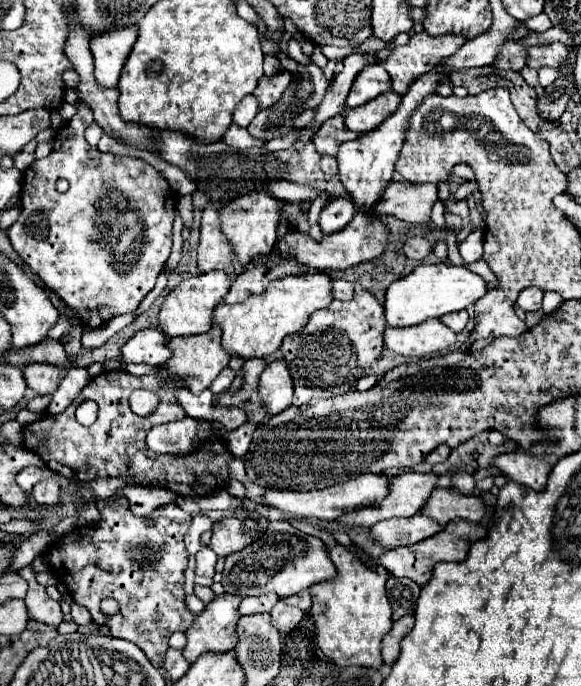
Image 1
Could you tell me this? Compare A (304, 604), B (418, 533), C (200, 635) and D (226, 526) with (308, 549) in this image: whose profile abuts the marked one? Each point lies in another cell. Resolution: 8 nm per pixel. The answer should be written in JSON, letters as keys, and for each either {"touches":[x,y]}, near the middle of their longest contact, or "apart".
{"A":{"touches":[296,593]},"B":"apart","C":{"touches":[234,594]},"D":{"touches":[250,543]}}

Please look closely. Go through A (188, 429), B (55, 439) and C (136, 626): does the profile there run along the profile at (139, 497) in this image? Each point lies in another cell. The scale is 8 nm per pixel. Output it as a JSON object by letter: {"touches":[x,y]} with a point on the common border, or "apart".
{"A":"apart","B":{"touches":[155,486]},"C":{"touches":[136,515]}}

